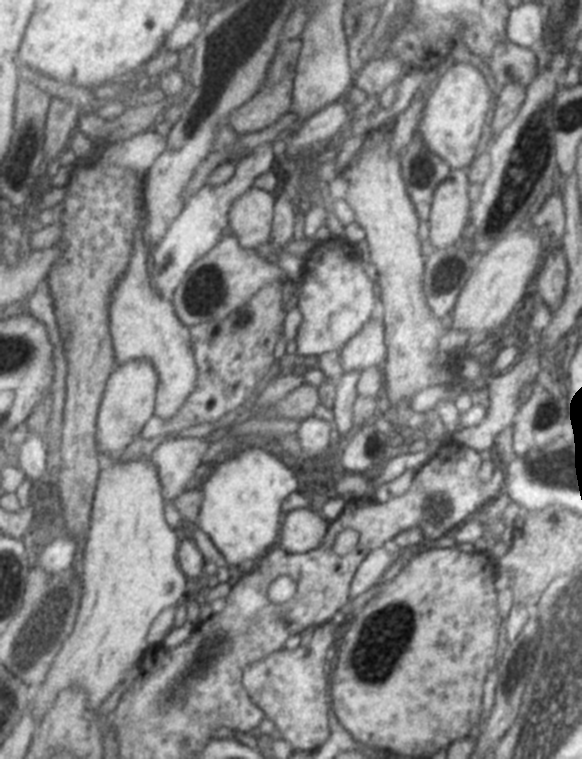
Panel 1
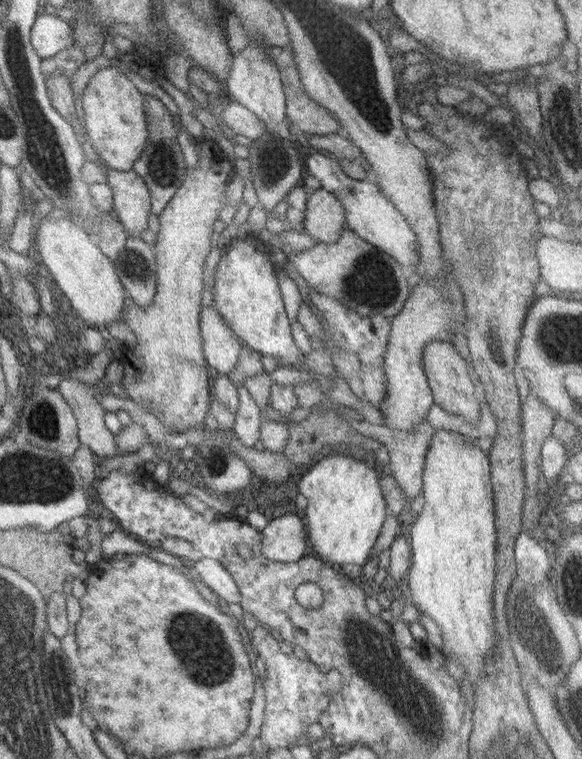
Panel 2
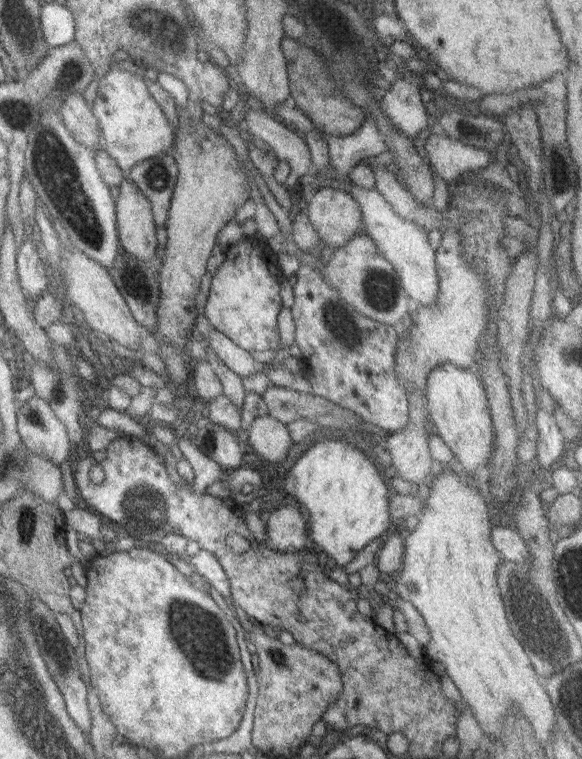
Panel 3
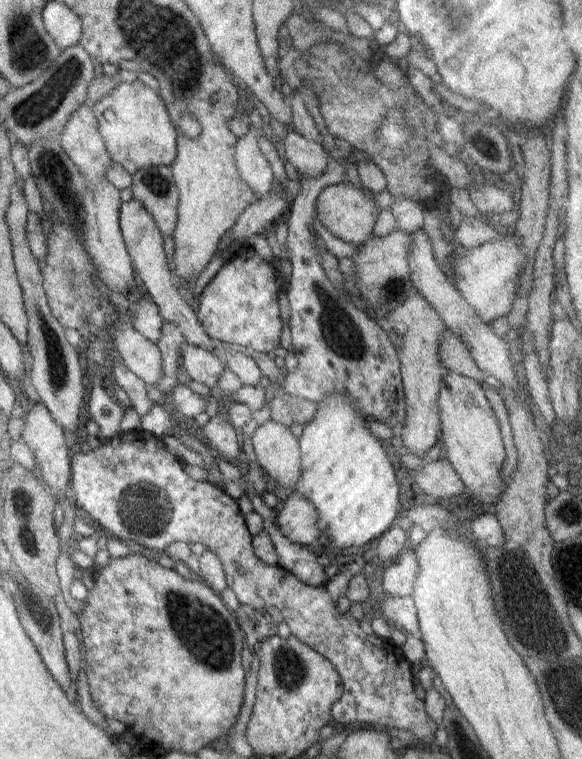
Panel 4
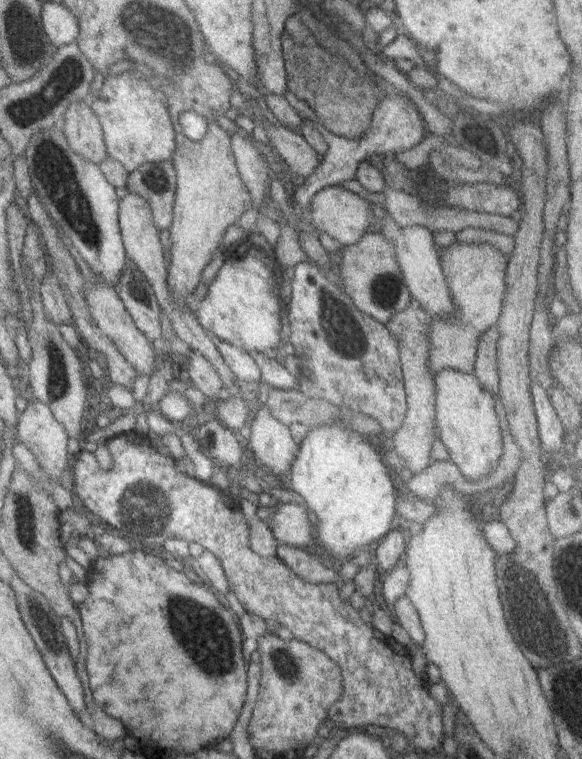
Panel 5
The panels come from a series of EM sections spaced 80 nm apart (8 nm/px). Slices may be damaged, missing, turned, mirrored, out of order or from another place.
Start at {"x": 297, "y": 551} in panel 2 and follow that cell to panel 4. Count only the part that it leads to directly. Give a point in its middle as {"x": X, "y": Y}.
{"x": 299, "y": 520}

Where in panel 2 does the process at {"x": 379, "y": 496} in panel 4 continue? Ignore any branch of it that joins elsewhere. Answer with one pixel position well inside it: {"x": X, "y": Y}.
{"x": 346, "y": 512}

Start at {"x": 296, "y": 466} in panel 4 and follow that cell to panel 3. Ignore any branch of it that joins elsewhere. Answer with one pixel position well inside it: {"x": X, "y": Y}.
{"x": 269, "y": 439}

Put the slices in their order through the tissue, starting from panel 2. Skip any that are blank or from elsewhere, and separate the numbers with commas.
2, 1, 3, 5, 4

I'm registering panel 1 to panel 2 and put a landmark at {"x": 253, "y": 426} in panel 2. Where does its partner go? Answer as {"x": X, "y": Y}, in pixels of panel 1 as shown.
{"x": 337, "y": 419}

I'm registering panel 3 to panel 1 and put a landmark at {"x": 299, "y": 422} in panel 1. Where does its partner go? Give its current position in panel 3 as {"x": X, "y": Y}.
{"x": 282, "y": 422}

